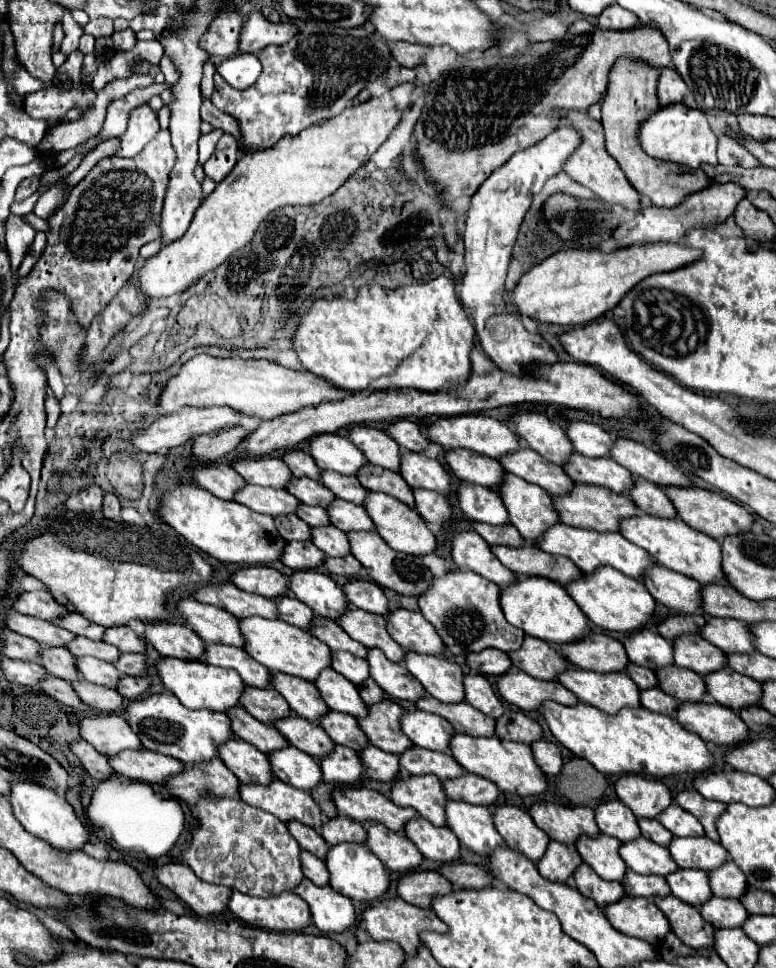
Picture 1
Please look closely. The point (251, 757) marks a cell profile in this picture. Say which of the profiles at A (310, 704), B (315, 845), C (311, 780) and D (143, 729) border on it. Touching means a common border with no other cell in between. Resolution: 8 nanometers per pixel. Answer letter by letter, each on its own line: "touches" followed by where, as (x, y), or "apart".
A: apart
B: apart
C: touches (270, 766)
D: touches (222, 743)

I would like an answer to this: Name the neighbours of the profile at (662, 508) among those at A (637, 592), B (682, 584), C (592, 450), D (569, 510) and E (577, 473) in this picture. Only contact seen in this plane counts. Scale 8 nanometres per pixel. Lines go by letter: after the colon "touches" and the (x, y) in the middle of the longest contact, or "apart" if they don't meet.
A: apart
B: apart
C: apart
D: touches (633, 502)
E: touches (632, 486)

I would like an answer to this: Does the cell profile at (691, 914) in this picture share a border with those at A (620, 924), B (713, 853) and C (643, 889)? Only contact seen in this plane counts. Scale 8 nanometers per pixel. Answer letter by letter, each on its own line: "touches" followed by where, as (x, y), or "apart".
A: touches (662, 912)
B: apart
C: touches (660, 895)

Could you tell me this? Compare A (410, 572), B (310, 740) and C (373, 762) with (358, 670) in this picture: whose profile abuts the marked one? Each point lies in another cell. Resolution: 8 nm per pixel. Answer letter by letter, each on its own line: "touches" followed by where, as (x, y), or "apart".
A: apart
B: apart
C: apart

